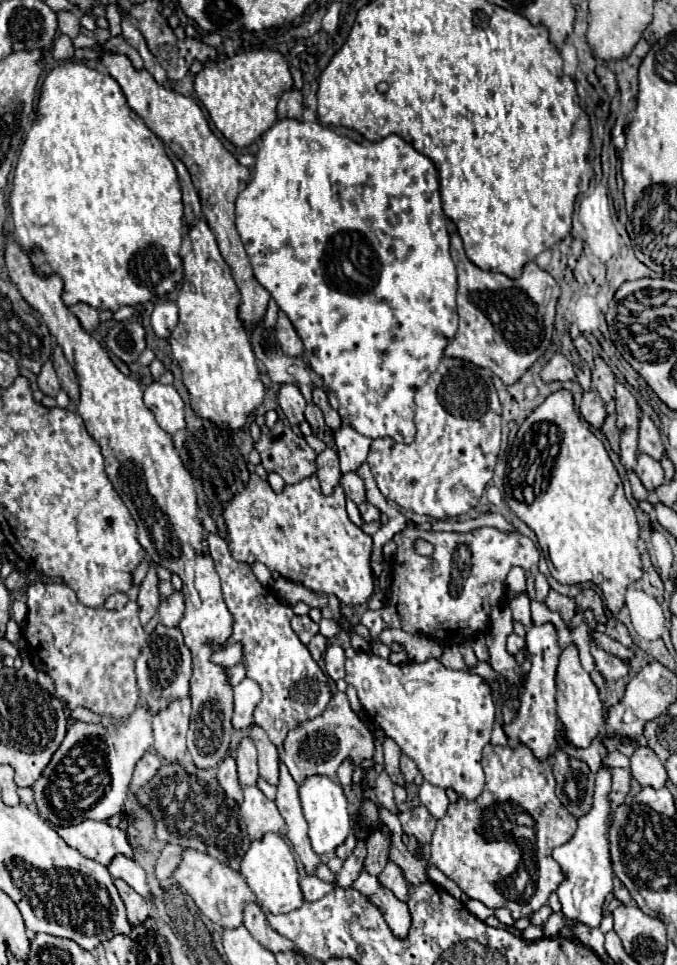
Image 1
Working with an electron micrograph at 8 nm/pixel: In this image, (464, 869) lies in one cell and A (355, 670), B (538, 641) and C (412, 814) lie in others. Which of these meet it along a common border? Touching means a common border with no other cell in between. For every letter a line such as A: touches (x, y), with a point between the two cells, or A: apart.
A: touches (483, 774)
B: touches (533, 754)
C: touches (433, 832)

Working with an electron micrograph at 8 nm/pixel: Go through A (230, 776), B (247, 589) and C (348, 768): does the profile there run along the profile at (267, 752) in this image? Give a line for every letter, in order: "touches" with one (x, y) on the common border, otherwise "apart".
A: apart
B: touches (267, 734)
C: apart

